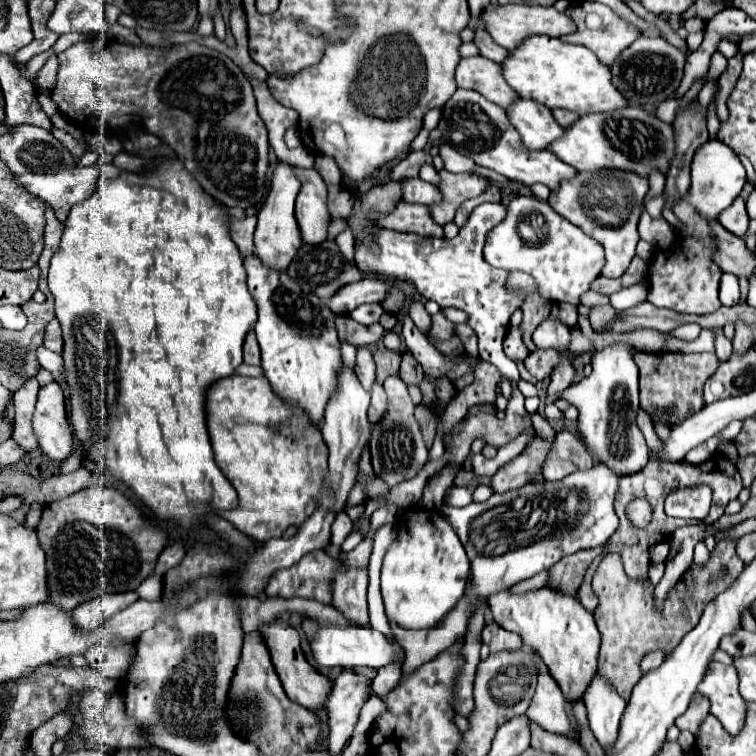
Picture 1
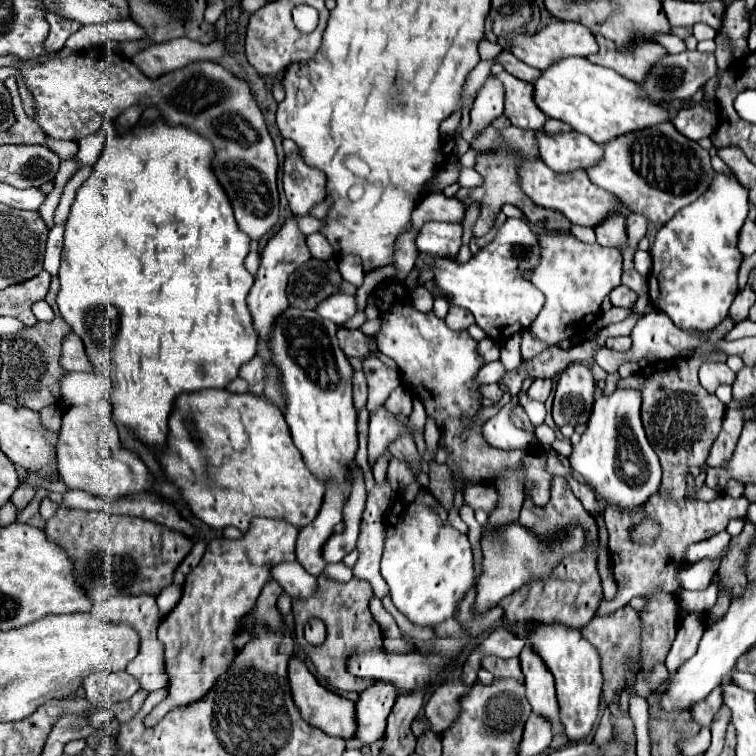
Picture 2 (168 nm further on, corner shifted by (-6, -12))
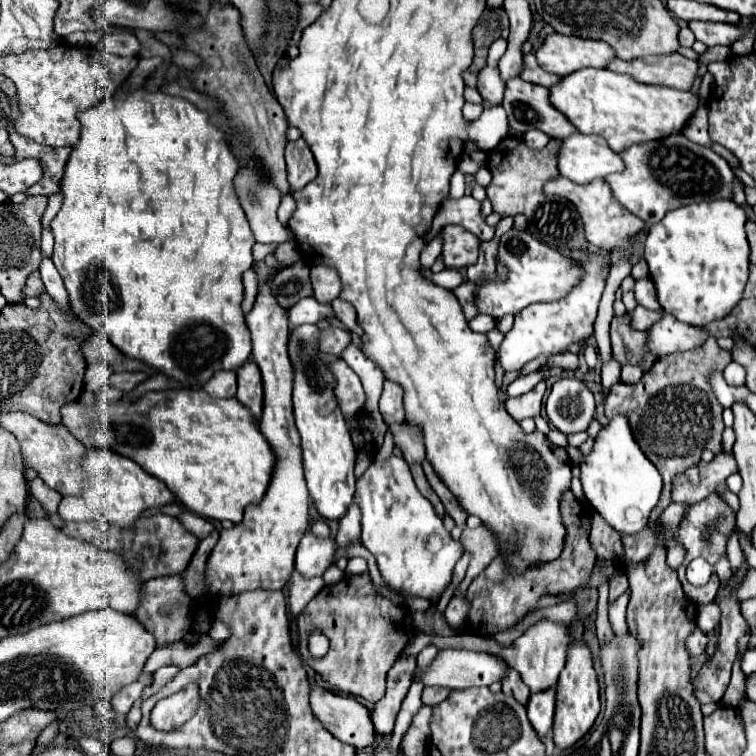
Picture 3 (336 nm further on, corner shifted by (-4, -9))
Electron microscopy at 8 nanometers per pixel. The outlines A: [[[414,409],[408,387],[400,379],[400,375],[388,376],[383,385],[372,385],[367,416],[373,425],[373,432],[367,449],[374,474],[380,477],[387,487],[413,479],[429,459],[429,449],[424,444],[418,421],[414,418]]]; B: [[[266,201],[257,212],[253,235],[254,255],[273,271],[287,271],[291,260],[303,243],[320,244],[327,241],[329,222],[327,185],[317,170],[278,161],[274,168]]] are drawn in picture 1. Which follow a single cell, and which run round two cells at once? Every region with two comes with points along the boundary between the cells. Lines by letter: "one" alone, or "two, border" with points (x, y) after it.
A: two, border (383, 385), (387, 400), (387, 412), (378, 423), (373, 425)
B: two, border (293, 165), (293, 174), (300, 185), (294, 200), (294, 216), (303, 242)

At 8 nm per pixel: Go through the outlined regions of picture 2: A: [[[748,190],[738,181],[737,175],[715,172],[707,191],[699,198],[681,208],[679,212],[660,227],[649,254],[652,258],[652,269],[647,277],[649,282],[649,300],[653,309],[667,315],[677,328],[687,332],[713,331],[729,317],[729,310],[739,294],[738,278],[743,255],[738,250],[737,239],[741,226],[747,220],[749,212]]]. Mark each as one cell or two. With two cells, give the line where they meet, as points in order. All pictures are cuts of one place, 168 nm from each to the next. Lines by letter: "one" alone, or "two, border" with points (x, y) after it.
A: one

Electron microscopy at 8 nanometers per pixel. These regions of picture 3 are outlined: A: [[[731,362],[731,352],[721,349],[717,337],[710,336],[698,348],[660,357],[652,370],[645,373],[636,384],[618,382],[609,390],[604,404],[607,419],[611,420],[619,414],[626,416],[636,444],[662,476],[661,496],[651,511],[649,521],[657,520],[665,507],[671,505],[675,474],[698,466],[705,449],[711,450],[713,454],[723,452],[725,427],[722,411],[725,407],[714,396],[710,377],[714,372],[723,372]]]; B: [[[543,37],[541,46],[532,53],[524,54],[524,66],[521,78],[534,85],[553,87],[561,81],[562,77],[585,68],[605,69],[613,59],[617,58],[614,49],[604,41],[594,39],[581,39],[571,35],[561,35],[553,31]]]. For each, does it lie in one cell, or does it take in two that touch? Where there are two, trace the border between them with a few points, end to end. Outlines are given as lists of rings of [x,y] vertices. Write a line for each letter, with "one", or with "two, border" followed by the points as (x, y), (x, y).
A: one
B: two, border (534, 51), (536, 61), (546, 71), (555, 73), (560, 78)

